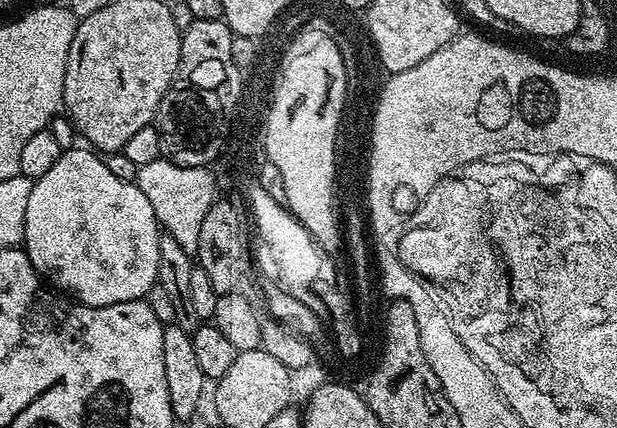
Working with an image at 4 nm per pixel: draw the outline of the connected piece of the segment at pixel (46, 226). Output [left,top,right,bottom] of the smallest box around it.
[23,148,162,307]

